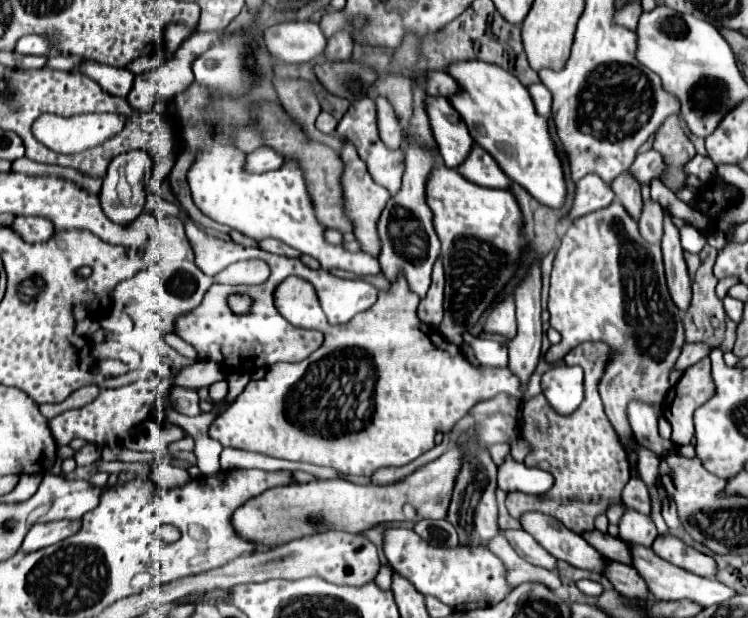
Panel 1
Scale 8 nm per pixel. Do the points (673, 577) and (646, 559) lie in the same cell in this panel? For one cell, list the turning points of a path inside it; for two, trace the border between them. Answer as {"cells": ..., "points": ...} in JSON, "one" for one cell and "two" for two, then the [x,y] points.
{"cells":"one","points":[[660,566]]}

